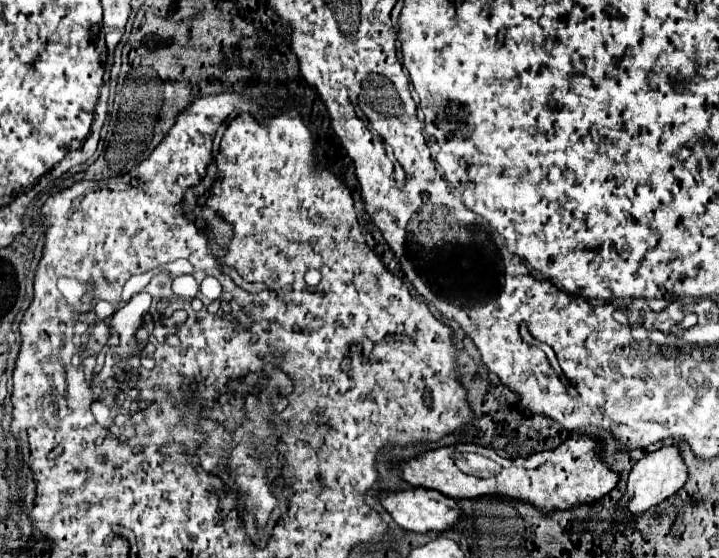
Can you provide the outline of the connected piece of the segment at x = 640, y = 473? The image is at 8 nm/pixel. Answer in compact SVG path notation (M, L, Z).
M663 447L655 453L649 453L647 457L639 459L637 465L631 469L627 479L627 491L619 499L619 507L627 509L631 517L641 515L643 511L649 511L651 507L657 507L665 499L669 499L677 489L681 489L687 481L687 467L675 447Z

